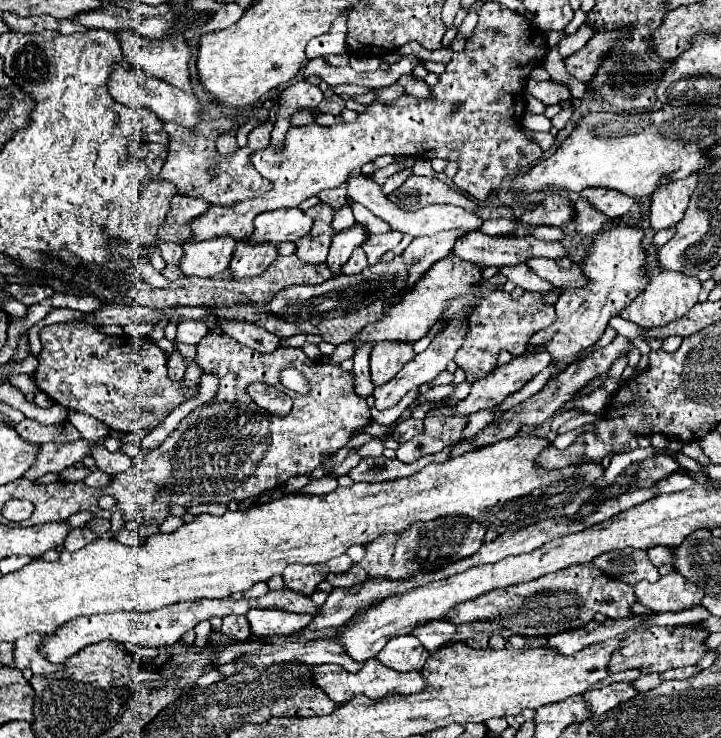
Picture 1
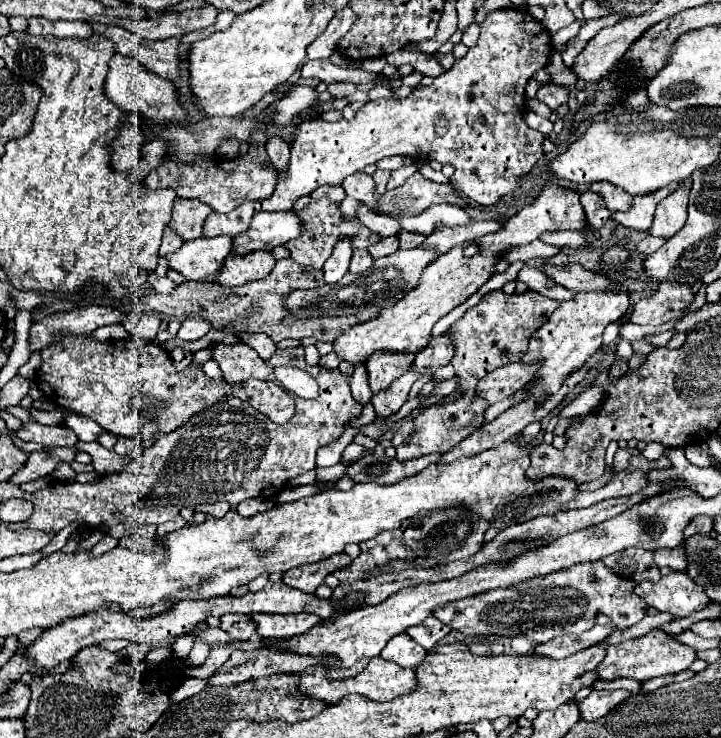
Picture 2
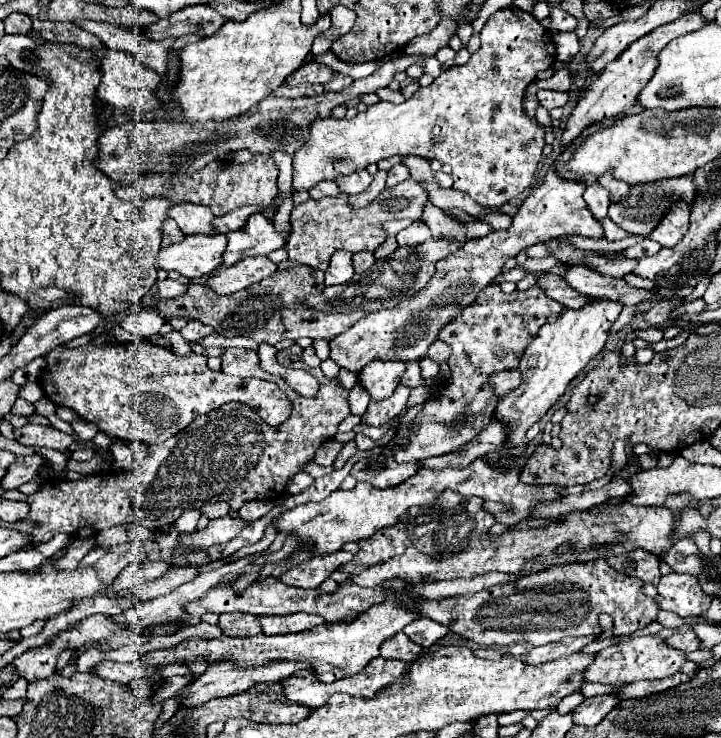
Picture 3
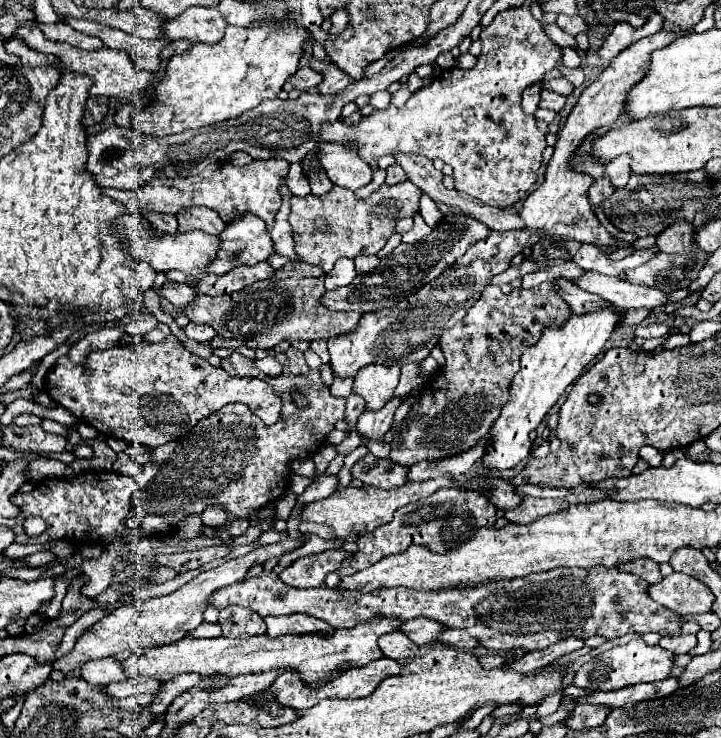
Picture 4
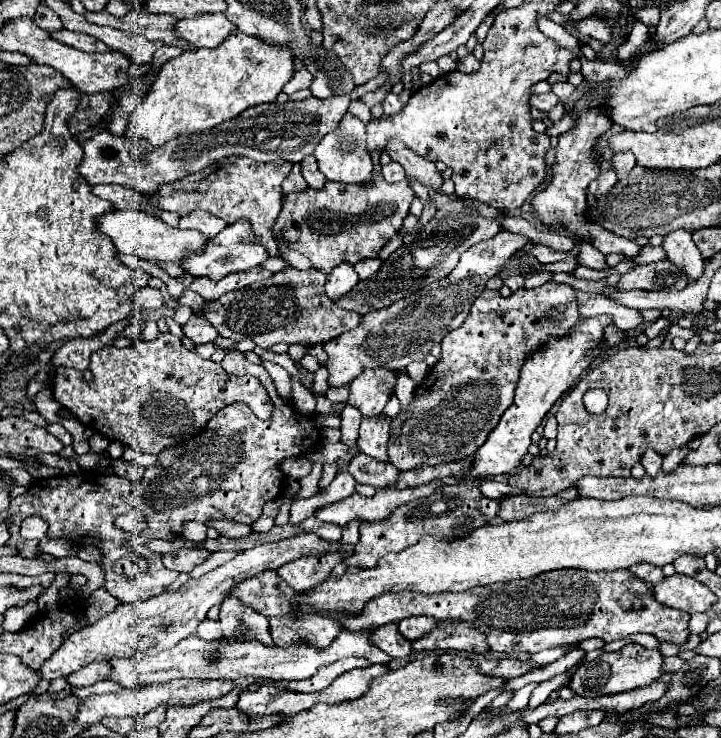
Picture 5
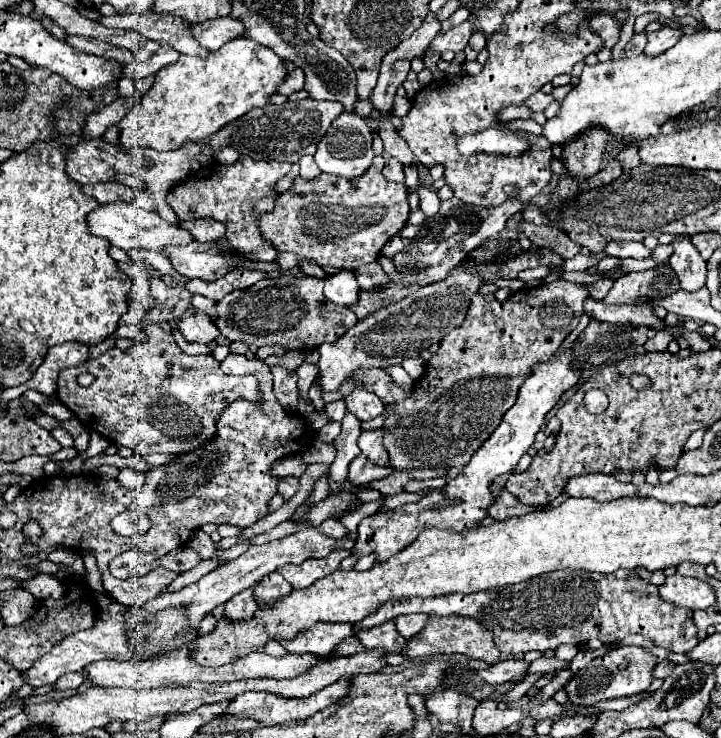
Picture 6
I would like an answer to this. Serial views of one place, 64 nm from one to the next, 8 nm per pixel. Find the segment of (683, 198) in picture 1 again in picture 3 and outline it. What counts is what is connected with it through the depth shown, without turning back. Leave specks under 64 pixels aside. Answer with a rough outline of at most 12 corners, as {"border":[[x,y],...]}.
{"border":[[672,204],[650,238],[674,248],[688,232],[686,204]]}

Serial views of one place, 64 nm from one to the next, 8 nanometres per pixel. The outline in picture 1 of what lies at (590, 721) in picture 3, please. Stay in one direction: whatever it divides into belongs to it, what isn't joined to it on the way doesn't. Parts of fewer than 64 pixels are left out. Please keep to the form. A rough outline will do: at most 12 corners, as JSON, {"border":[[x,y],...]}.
{"border":[[616,682],[582,694],[592,716],[636,696],[630,682]]}

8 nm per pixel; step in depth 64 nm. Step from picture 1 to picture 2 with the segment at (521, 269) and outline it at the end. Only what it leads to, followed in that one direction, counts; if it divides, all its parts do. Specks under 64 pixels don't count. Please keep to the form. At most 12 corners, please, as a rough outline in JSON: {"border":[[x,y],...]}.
{"border":[[524,266],[518,274],[530,290],[552,300],[572,300],[574,294],[542,270]]}

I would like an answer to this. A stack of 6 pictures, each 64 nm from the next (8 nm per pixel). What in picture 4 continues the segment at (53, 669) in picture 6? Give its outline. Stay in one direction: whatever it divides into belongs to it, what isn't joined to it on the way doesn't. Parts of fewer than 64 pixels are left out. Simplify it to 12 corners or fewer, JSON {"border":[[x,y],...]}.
{"border":[[306,538],[258,546],[168,596],[116,608],[52,668],[174,644],[202,624],[210,594]]}

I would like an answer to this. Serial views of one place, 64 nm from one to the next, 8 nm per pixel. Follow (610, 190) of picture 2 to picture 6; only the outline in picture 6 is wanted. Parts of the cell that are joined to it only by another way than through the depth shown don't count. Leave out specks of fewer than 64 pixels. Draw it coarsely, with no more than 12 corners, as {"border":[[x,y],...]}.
{"border":[[638,148],[620,150],[618,160],[624,172],[640,164]]}

